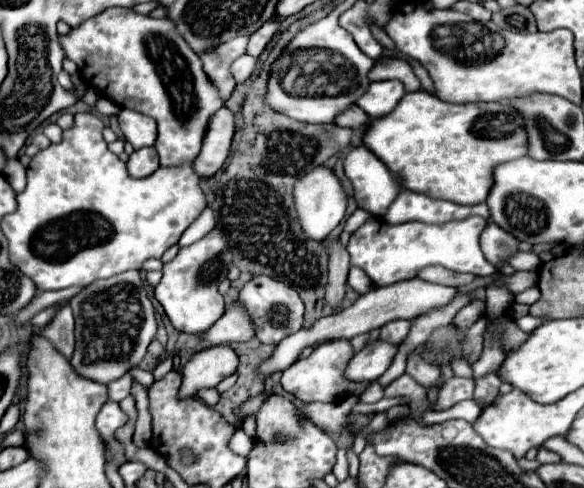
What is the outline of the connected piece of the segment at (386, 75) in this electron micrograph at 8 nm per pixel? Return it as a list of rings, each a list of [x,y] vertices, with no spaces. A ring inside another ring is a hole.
[[[378,58],[374,60],[372,70],[368,72],[370,80],[400,80],[406,92],[420,90],[420,80],[414,76],[410,64],[398,58]]]

